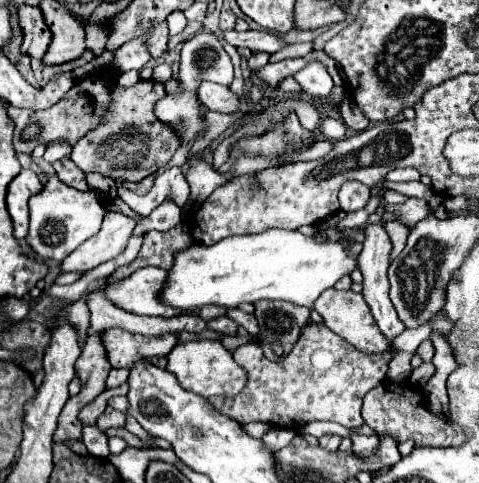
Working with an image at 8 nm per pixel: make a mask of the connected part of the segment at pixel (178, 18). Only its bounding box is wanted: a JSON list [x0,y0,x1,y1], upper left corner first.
[166,12,186,34]

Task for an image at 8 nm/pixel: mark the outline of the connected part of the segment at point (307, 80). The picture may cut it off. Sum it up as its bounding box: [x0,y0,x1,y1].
[294,62,334,98]

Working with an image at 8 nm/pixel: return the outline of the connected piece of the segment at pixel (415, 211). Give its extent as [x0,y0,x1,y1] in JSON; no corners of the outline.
[386,198,430,228]

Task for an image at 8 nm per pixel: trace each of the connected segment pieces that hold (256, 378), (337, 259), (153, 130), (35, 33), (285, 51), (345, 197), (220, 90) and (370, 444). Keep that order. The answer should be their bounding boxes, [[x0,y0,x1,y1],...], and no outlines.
[[208,322,392,430],[158,230,356,314],[72,80,182,182],[18,6,52,58],[270,42,312,62],[338,182,372,214],[198,82,238,112],[352,434,380,460]]

